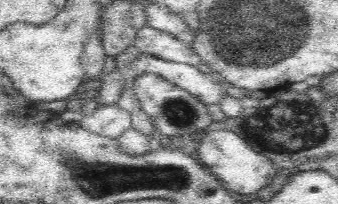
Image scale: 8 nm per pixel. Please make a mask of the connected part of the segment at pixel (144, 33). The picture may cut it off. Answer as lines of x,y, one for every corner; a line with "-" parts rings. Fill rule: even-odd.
148,25
139,30
132,46
135,46
140,54
149,54
166,61
193,66
200,63
199,55
195,54
191,46
185,46
169,33
155,30

